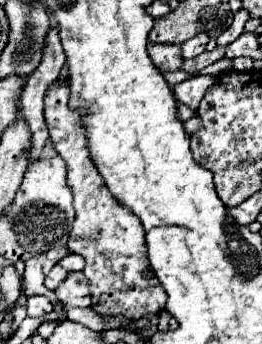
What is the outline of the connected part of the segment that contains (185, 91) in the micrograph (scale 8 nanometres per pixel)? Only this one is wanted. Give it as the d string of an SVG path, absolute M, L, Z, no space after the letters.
M190 76L188 80L176 84L172 90L176 94L176 102L190 106L192 110L198 108L200 100L204 98L206 90L214 84L212 76Z

